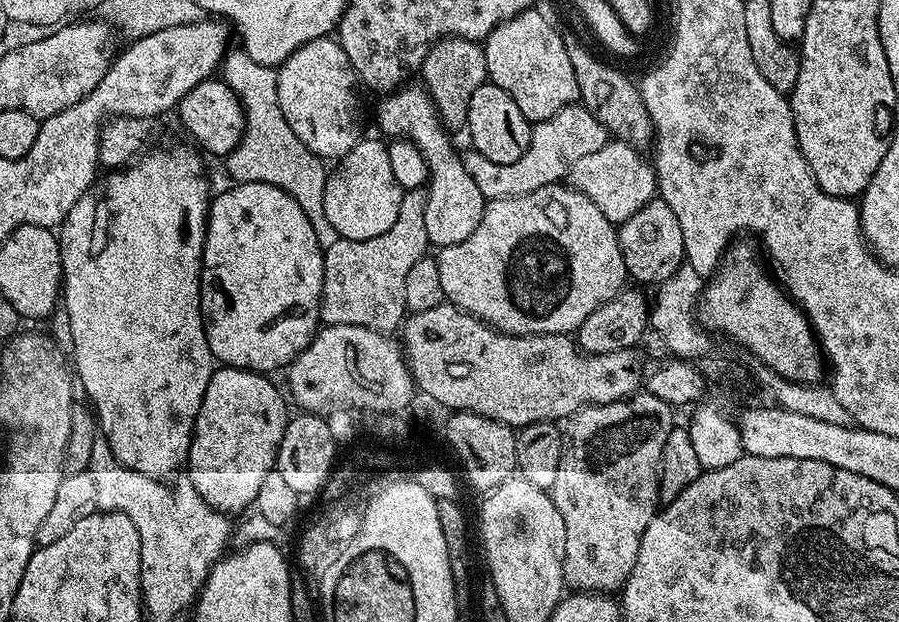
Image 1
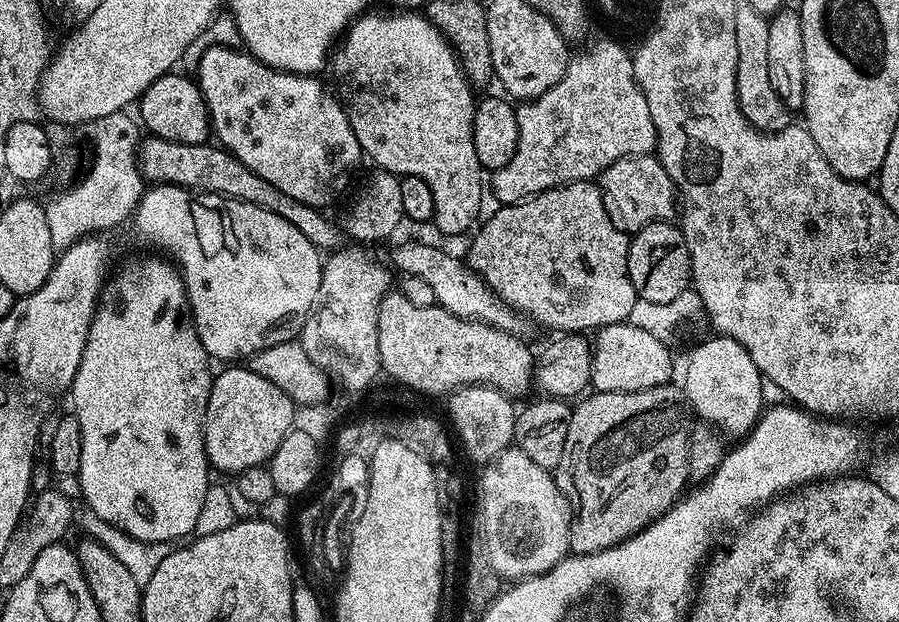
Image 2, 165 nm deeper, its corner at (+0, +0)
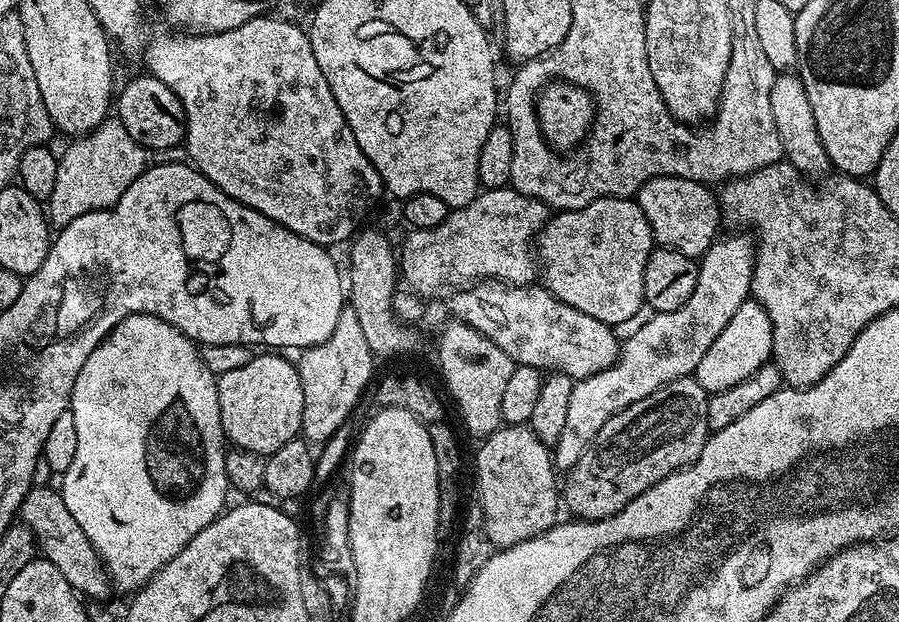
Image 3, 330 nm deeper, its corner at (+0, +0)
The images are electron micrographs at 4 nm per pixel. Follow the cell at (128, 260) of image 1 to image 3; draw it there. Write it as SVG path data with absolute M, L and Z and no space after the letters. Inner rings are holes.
M157 316L122 318L122 322L118 322L118 326L114 326L114 330L110 330L108 337L88 355L86 366L78 370L70 405L70 411L74 414L74 426L78 429L78 451L74 454L74 462L70 462L70 470L62 474L62 480L64 480L62 495L70 514L74 514L78 526L82 526L86 538L90 538L94 550L100 556L100 561L107 568L108 579L111 580L112 587L117 593L132 594L143 588L146 581L158 569L166 566L170 558L174 558L186 547L190 538L194 538L194 534L210 526L210 522L214 522L216 517L225 511L224 499L230 495L230 489L226 478L226 462L224 461L226 441L220 421L217 379L214 374L210 374L210 370L206 370L206 362L202 362L200 357L200 348L193 340L174 326L162 322L162 318Z

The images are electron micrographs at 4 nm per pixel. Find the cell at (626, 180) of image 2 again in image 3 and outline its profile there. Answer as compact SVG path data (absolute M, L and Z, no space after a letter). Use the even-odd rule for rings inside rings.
M659 176L647 180L634 199L636 205L642 210L642 214L646 214L646 222L650 222L652 238L657 245L676 248L682 254L699 258L703 256L708 247L716 243L718 239L716 231L722 228L722 217L717 193L709 185L699 184L697 180L687 180L686 178Z

